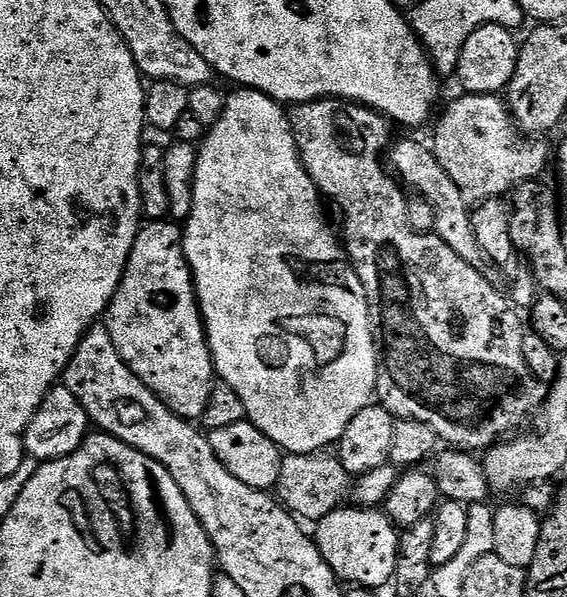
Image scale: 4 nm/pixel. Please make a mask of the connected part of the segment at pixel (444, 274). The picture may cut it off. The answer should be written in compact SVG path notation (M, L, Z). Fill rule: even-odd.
M326 98L296 105L289 112L289 121L293 127L293 137L297 143L297 152L301 155L301 163L309 172L309 177L315 182L317 191L326 201L334 200L337 203L338 210L341 211L342 218L345 219L345 232L343 231L345 253L348 254L349 260L353 263L353 268L363 282L363 290L369 303L369 317L373 319L376 331L379 333L380 372L377 376L376 399L395 418L427 422L427 426L431 426L431 430L435 430L438 441L445 443L446 440L449 443L446 445L457 450L477 450L473 448L488 450L502 438L524 429L521 427L528 422L529 416L536 417L540 413L541 405L545 403L547 395L546 385L539 383L529 373L527 361L523 358L523 338L527 331L526 325L521 325L521 320L517 317L519 315L518 309L511 303L510 297L506 293L504 296L488 280L490 277L486 273L480 272L478 268L472 268L467 262L463 262L463 258L459 258L459 254L455 254L455 250L451 250L451 246L447 246L447 242L443 242L441 236L433 232L417 232L411 228L408 221L406 193L403 191L402 185L391 175L390 169L383 159L394 139L393 131L395 128L389 117L382 116L374 108L367 108L364 104ZM476 424L477 432L469 432L469 428L475 427Z

